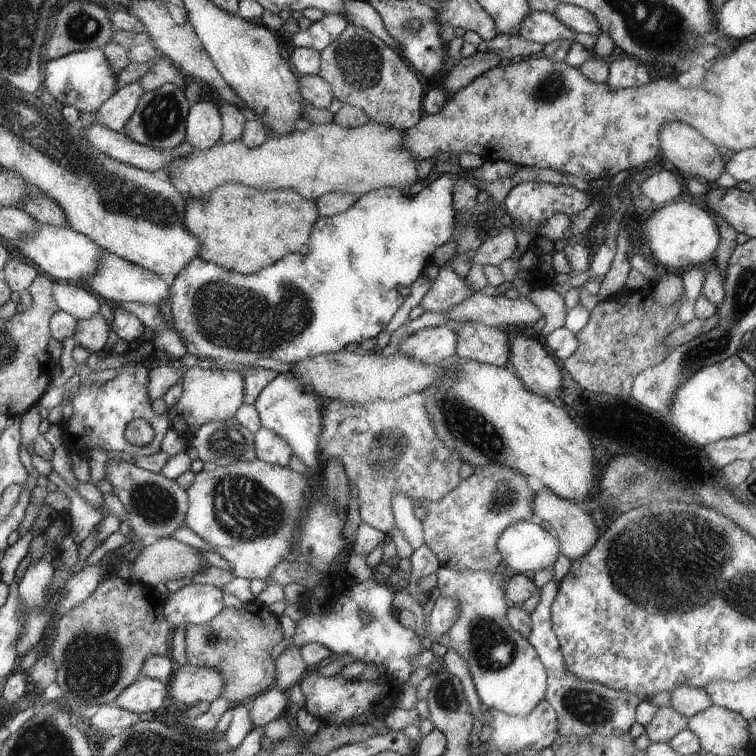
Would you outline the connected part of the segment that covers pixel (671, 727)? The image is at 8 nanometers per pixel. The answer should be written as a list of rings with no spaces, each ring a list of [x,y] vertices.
[[[660,707],[653,721],[645,728],[645,733],[652,742],[669,742],[679,732],[689,728],[690,720],[675,708]]]

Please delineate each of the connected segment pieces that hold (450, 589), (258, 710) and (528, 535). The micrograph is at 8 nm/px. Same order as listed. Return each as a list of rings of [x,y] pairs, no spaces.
[[[444,567],[435,574],[441,596],[459,602],[459,615],[448,636],[456,652],[468,662],[481,704],[517,717],[530,714],[546,698],[547,672],[530,641],[508,624],[506,585],[502,575]]]
[[[272,686],[267,691],[258,694],[249,710],[253,725],[263,727],[275,718],[287,713],[288,699],[287,692],[276,686]]]
[[[517,520],[512,526],[503,532],[498,540],[498,549],[502,554],[504,564],[516,570],[517,574],[527,574],[532,570],[536,572],[553,565],[559,558],[561,548],[559,540],[552,531],[546,531],[540,527],[537,520]]]

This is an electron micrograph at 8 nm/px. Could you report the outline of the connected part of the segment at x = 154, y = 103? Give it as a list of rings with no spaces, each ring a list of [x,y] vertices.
[[[166,83],[153,91],[146,91],[139,100],[134,114],[124,127],[124,134],[134,142],[161,151],[172,151],[186,139],[187,114],[191,108],[189,100],[178,85]]]

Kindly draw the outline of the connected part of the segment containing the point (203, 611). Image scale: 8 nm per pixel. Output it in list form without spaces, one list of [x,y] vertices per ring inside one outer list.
[[[184,584],[166,597],[164,618],[172,626],[199,625],[212,620],[225,606],[223,592],[213,584]]]

